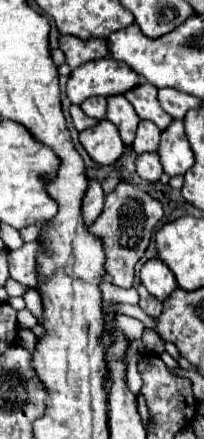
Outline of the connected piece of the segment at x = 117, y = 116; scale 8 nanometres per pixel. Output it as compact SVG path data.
M110 96L108 98L108 110L106 110L106 120L110 120L118 132L122 142L128 146L134 140L136 128L138 128L138 114L132 110L132 104L124 96Z

